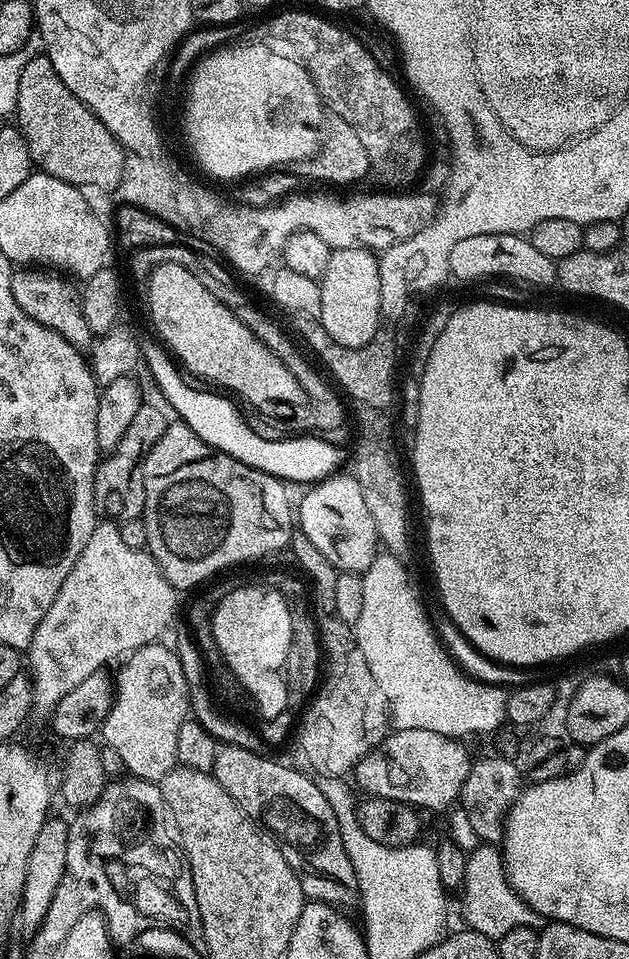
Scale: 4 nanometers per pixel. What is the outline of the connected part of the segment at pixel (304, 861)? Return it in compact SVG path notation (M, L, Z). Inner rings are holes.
M221 743L214 754L210 774L238 807L276 841L296 869L298 882L309 901L341 910L355 909L360 903L358 878L350 854L346 854L346 846L342 846L338 818L330 802L326 802L326 794L318 790L315 779L307 771L299 772L299 767L266 757Z

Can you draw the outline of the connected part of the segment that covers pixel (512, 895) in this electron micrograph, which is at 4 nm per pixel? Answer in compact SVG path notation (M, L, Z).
M480 842L473 852L467 853L468 861L464 871L464 920L471 931L482 934L494 942L502 934L510 934L518 926L533 927L537 923L537 913L512 889L504 871L502 852L495 844Z

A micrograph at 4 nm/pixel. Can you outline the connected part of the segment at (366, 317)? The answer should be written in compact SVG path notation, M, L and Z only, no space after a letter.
M338 248L326 262L326 270L319 279L322 310L319 322L338 342L347 348L365 348L381 331L380 314L380 262L371 248Z

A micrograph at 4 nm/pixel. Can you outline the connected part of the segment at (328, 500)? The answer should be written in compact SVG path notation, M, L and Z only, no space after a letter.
M333 474L320 480L307 489L308 492L298 500L299 531L314 542L318 550L341 572L363 573L372 564L378 554L378 539L374 518L366 510L362 490L358 487L356 477L351 474Z

